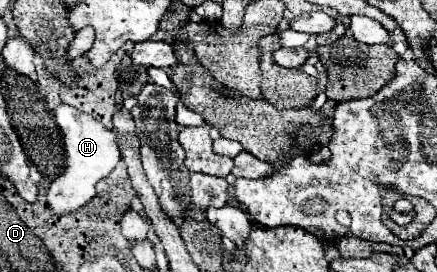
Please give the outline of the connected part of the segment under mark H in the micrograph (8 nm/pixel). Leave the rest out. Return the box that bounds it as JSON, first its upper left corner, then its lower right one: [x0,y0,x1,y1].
[48,104,120,216]

